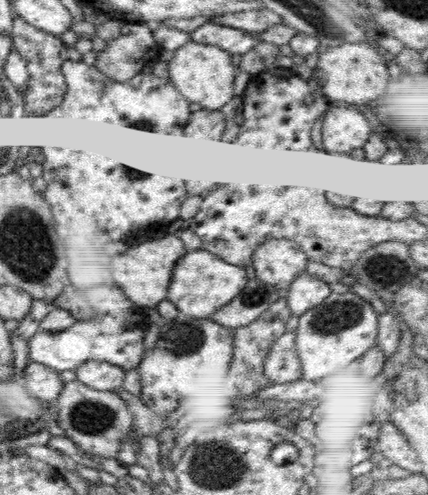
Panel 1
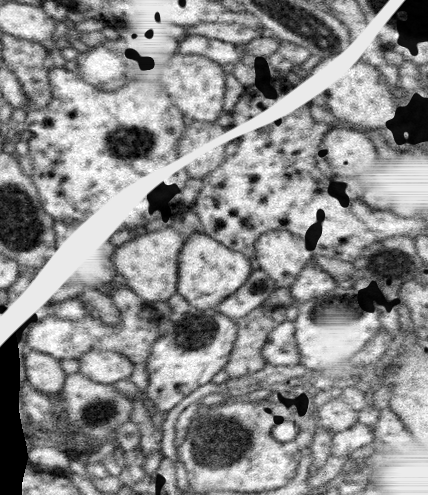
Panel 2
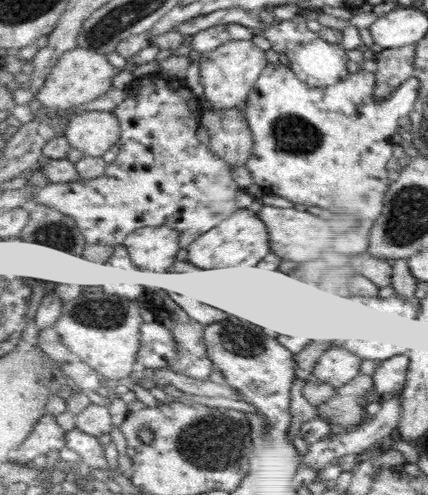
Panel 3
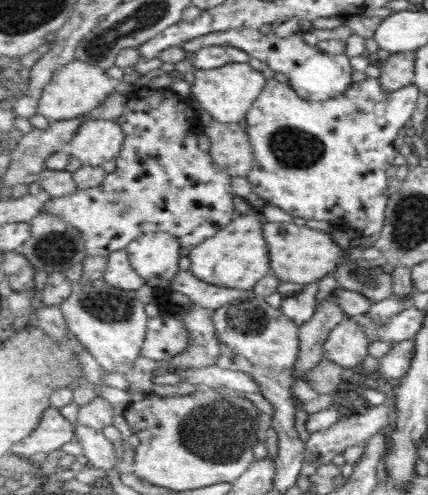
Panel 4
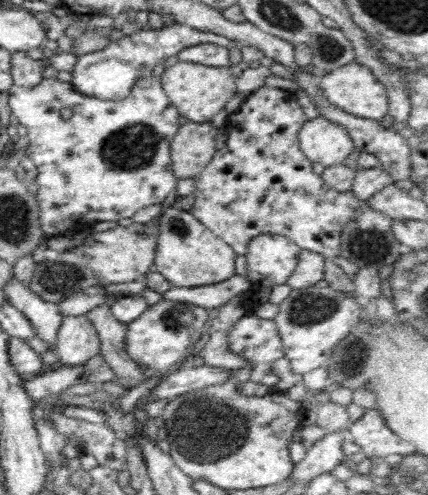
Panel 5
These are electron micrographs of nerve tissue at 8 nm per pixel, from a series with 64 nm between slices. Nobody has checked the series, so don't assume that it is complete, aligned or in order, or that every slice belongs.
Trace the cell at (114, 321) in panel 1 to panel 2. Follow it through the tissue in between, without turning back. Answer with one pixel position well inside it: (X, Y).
(64, 339)

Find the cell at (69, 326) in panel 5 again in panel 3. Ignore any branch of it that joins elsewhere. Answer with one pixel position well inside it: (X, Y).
(335, 368)

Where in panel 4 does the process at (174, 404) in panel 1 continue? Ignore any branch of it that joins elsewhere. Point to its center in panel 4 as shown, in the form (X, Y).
(264, 343)

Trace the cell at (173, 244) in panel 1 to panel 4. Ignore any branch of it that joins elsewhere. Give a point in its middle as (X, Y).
(297, 255)

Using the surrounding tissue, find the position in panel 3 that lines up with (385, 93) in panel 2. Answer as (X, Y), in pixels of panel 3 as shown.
(50, 76)

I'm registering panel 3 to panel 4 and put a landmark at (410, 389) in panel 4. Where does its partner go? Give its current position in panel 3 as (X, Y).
(408, 399)

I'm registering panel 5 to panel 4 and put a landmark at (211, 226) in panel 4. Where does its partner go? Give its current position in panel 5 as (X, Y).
(216, 226)

